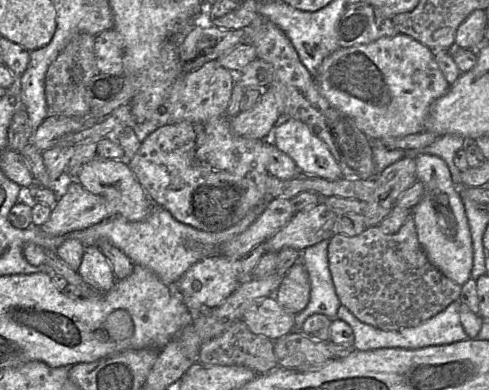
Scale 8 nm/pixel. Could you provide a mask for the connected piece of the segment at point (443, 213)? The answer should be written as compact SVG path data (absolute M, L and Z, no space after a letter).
M419 154L414 159L417 179L424 186L423 197L412 210L418 240L430 263L444 276L462 286L471 278L473 245L460 188L454 183L446 162L440 157Z

